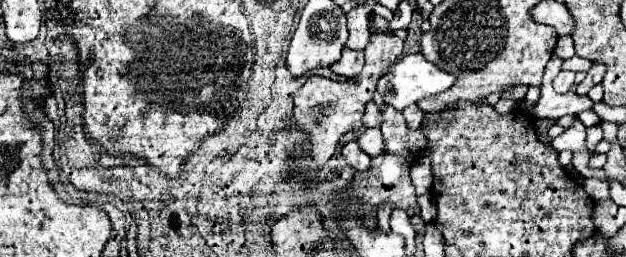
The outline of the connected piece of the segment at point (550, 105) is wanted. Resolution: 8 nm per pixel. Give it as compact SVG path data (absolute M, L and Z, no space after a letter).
M552 56L548 62L543 75L543 81L539 85L541 89L541 97L539 101L535 103L535 113L539 119L559 119L563 115L577 115L581 111L587 111L587 109L593 109L595 103L587 97L587 95L577 95L577 93L565 93L565 95L559 95L555 93L553 89L553 78L560 72L563 60L557 56Z

